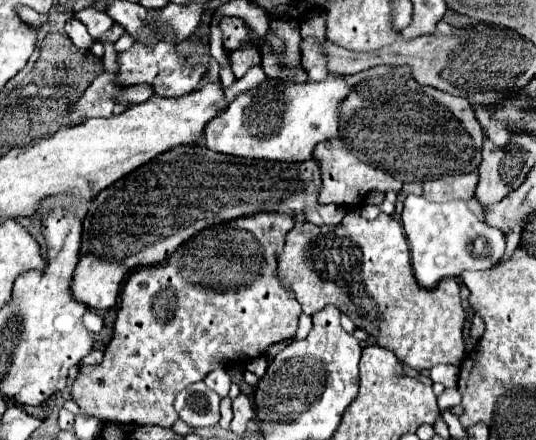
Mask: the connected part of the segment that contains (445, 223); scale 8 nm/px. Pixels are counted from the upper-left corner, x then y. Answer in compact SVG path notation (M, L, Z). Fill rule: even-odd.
M409 194L401 224L409 240L415 278L423 288L433 288L443 278L459 278L463 270L489 270L505 252L503 232L481 222L465 200L429 202L423 196Z

